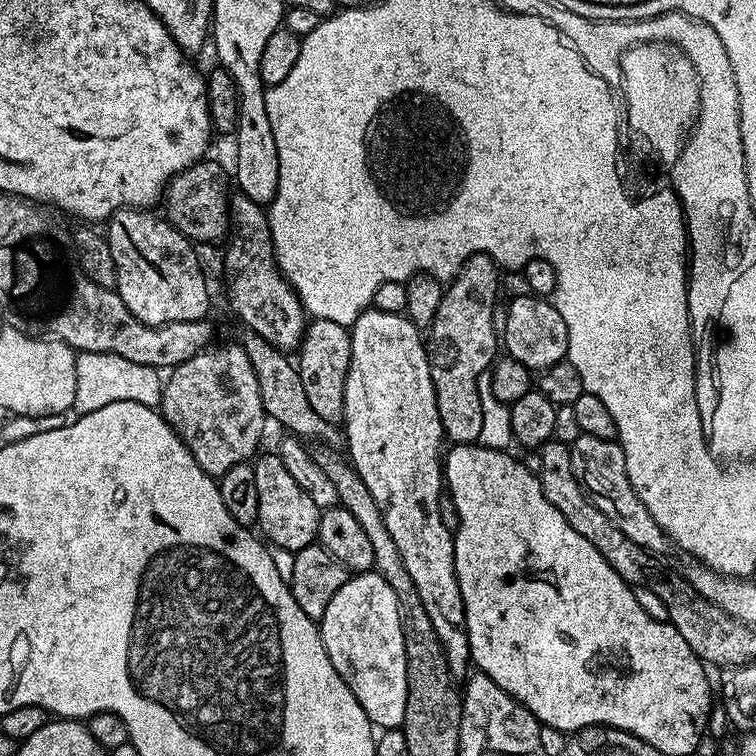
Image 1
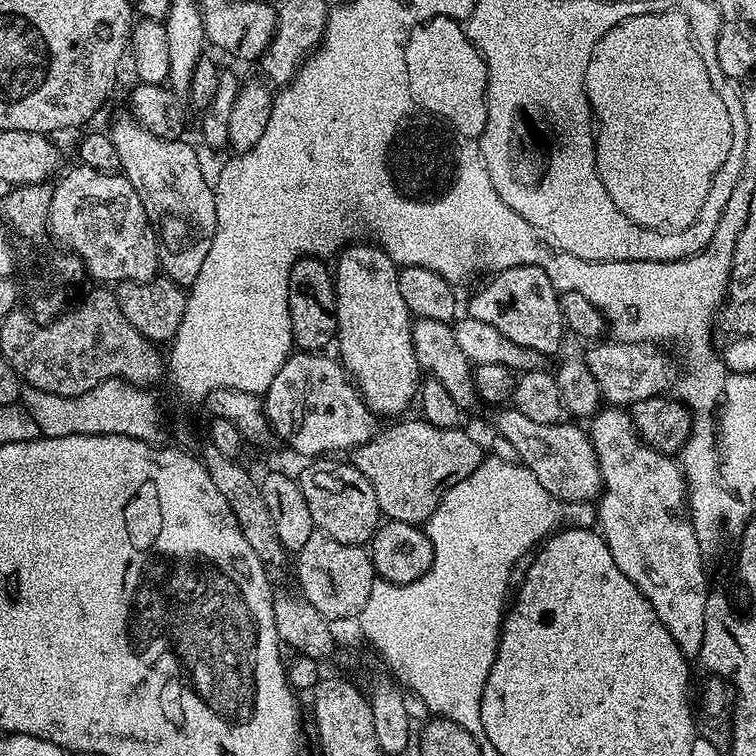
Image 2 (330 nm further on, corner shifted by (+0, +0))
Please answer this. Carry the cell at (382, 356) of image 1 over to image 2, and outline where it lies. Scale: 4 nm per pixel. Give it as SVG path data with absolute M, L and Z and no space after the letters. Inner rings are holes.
M352 242L347 245L335 257L334 263L334 287L336 289L336 340L340 344L340 352L338 351L338 359L343 364L349 376L352 377L357 388L360 389L360 396L370 406L370 410L376 413L377 417L392 416L388 418L396 418L399 412L404 412L408 407L413 407L414 401L418 396L418 389L422 379L422 369L418 358L414 354L414 342L412 341L412 325L413 317L408 311L406 302L402 302L402 294L398 290L398 266L391 258L386 255L384 249L377 246L375 243L367 242L368 244L360 244L361 242Z

